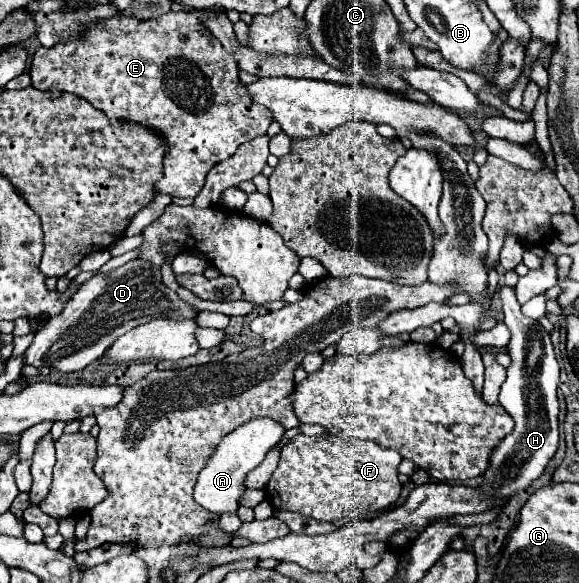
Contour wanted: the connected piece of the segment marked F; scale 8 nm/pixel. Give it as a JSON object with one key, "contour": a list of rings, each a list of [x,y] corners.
{"contour":[[[294,436],[280,454],[280,464],[274,470],[270,482],[264,486],[264,498],[276,510],[290,510],[310,516],[318,522],[329,522],[337,528],[352,522],[352,518],[364,518],[388,510],[400,496],[402,482],[398,478],[398,464],[402,456],[396,450],[386,450],[368,440],[342,440],[338,436]]]}

